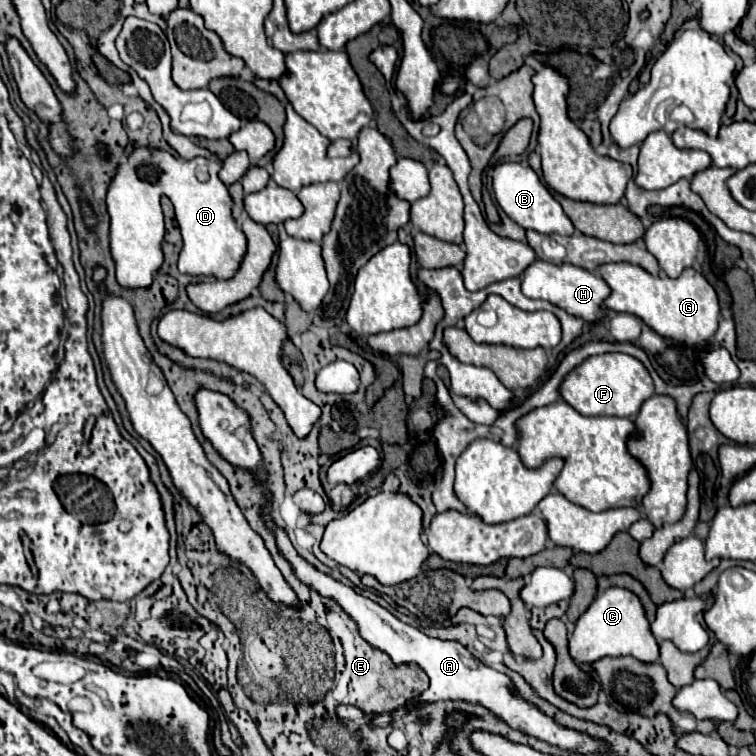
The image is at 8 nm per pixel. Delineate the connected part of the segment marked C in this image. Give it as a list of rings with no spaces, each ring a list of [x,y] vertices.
[[[608,588],[604,594],[598,594],[596,600],[590,604],[590,608],[578,618],[576,622],[576,628],[574,628],[574,634],[570,638],[570,656],[576,660],[576,662],[596,662],[604,656],[632,656],[644,664],[650,664],[650,662],[658,662],[660,660],[660,648],[658,648],[658,642],[656,638],[652,636],[652,630],[650,630],[650,622],[646,618],[646,612],[644,612],[644,606],[642,602],[638,600],[636,594],[632,594],[630,590],[624,590],[624,588]]]

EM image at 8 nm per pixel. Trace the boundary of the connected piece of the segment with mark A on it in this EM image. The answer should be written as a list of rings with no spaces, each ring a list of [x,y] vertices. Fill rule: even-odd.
[[[268,508],[262,510],[262,518],[266,522],[268,528],[274,530],[276,534],[276,542],[278,542],[278,548],[280,552],[286,556],[286,560],[294,566],[294,572],[296,576],[308,584],[310,588],[314,588],[316,592],[320,592],[322,596],[326,598],[334,598],[358,624],[360,628],[360,634],[366,642],[370,642],[374,648],[378,650],[384,650],[396,664],[404,664],[404,662],[414,662],[418,664],[420,668],[424,668],[424,672],[428,674],[430,678],[430,688],[426,692],[422,692],[418,698],[414,698],[410,704],[406,706],[400,706],[400,708],[394,708],[390,710],[390,716],[392,718],[400,718],[408,712],[412,712],[418,702],[424,702],[424,704],[432,704],[432,702],[438,702],[438,700],[464,700],[464,702],[476,702],[476,704],[482,704],[486,706],[490,712],[494,712],[498,718],[502,718],[506,724],[510,724],[512,728],[516,730],[522,730],[530,736],[536,736],[552,746],[558,746],[558,748],[566,748],[566,750],[574,750],[574,752],[580,752],[580,754],[598,754],[598,752],[604,752],[606,750],[606,744],[596,740],[596,738],[590,738],[588,734],[582,734],[582,732],[574,732],[574,730],[568,730],[560,724],[556,724],[552,718],[548,718],[546,714],[542,714],[536,706],[532,706],[530,702],[522,700],[514,690],[512,690],[512,682],[508,680],[506,674],[502,672],[496,672],[488,666],[484,666],[478,658],[474,658],[462,644],[458,642],[444,642],[444,640],[436,640],[436,638],[430,638],[426,634],[422,634],[418,628],[410,626],[410,624],[404,624],[400,622],[394,614],[390,614],[386,608],[382,608],[380,604],[372,602],[370,598],[364,598],[360,594],[356,594],[352,588],[340,584],[338,580],[318,572],[314,566],[310,566],[304,558],[298,556],[298,552],[292,548],[286,532],[278,526],[274,526],[270,514],[268,514]]]

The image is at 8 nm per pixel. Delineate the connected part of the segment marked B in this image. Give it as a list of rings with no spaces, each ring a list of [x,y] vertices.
[[[504,162],[494,166],[492,188],[500,208],[522,228],[536,230],[540,234],[562,234],[562,236],[574,234],[574,224],[570,222],[558,200],[548,192],[548,188],[540,182],[540,178],[530,166],[516,162]]]

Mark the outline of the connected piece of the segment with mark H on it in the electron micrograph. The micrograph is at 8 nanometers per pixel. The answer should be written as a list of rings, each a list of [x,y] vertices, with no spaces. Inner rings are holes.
[[[536,260],[524,274],[522,274],[522,292],[528,298],[540,298],[548,300],[550,304],[566,310],[570,316],[576,316],[584,320],[586,324],[600,324],[606,318],[604,312],[604,300],[610,296],[608,284],[598,278],[596,274],[572,266],[572,264],[550,264],[544,260]]]

